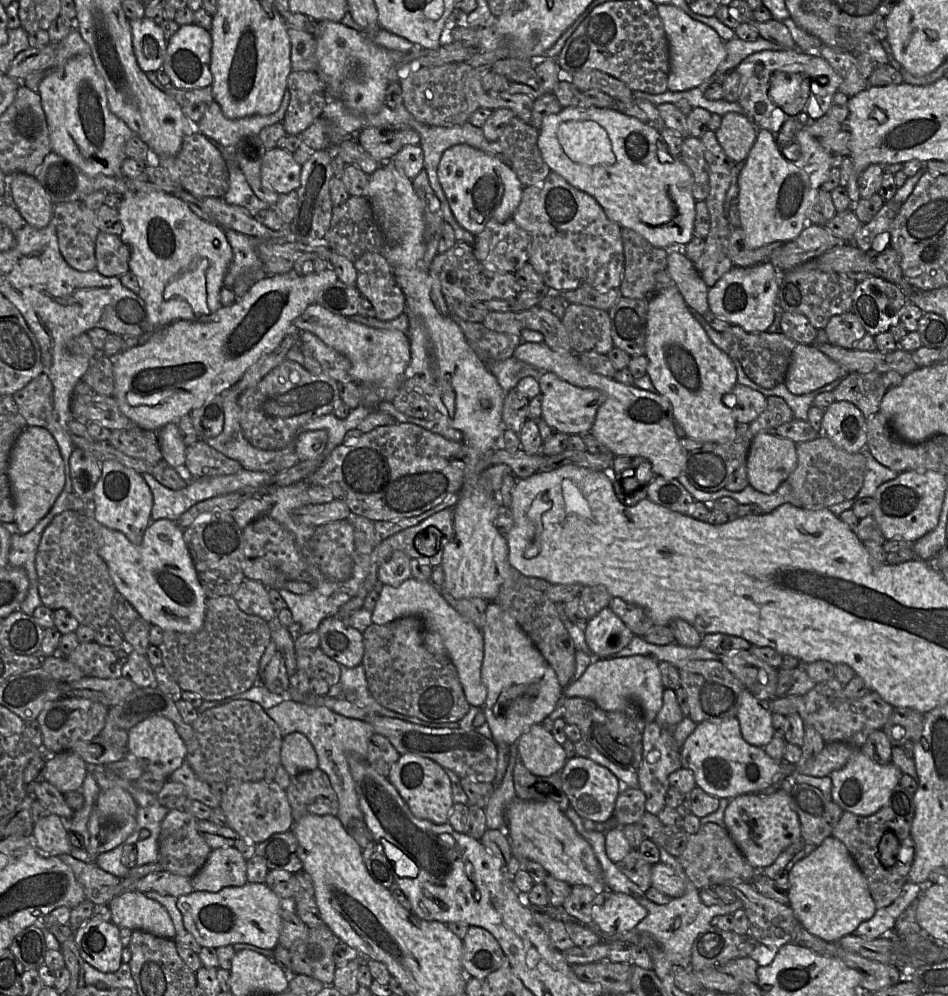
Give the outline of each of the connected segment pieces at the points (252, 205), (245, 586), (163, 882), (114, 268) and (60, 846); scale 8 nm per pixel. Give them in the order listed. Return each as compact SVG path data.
M212 142L222 153L229 172L229 189L223 196L227 204L244 207L248 210L263 210L270 206L260 200L253 192L241 171L234 156L234 148L226 148L220 144Z
M246 578L232 597L246 614L257 615L267 622L276 621L277 611L270 601L269 588L260 581Z
M168 871L148 874L138 880L136 890L141 893L156 891L161 895L178 898L194 891L192 879Z
M99 232L95 241L96 271L107 277L119 277L129 271L130 249L120 237Z
M55 814L34 823L32 836L37 852L43 856L70 854L74 847L61 818Z

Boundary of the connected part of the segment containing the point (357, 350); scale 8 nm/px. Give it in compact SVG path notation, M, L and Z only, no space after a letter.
M317 302L310 304L293 321L293 326L300 331L309 331L320 338L326 345L346 356L351 367L350 379L356 384L370 382L378 384L381 401L392 401L401 387L402 378L410 363L410 345L408 337L396 329L378 329L335 314Z

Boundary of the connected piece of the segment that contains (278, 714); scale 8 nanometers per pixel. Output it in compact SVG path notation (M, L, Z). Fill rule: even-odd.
M256 683L247 691L229 698L218 701L203 701L201 706L197 708L198 713L200 714L208 709L241 699L251 700L260 704L266 713L277 723L283 737L292 732L304 734L316 751L318 769L328 775L331 785L336 792L339 803L336 817L345 828L347 828L352 820L364 820L349 767L349 756L356 757L361 761L367 760L369 741L374 734L371 724L339 715L326 707L309 706L291 700L284 700L284 695L270 692L263 683Z

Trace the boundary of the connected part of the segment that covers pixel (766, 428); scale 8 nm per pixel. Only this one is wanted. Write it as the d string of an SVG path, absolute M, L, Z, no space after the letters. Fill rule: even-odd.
M769 396L767 397L766 409L749 424L750 433L753 438L760 433L773 434L773 431L780 425L794 419L792 409L783 398Z

